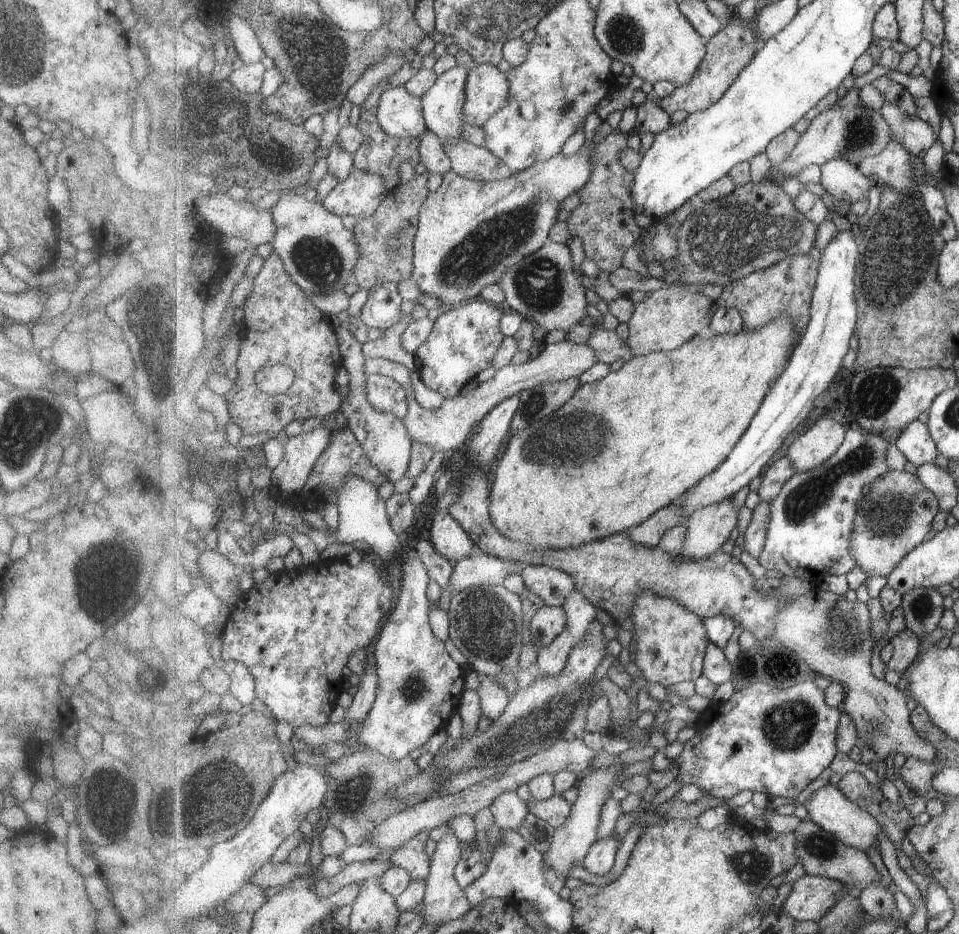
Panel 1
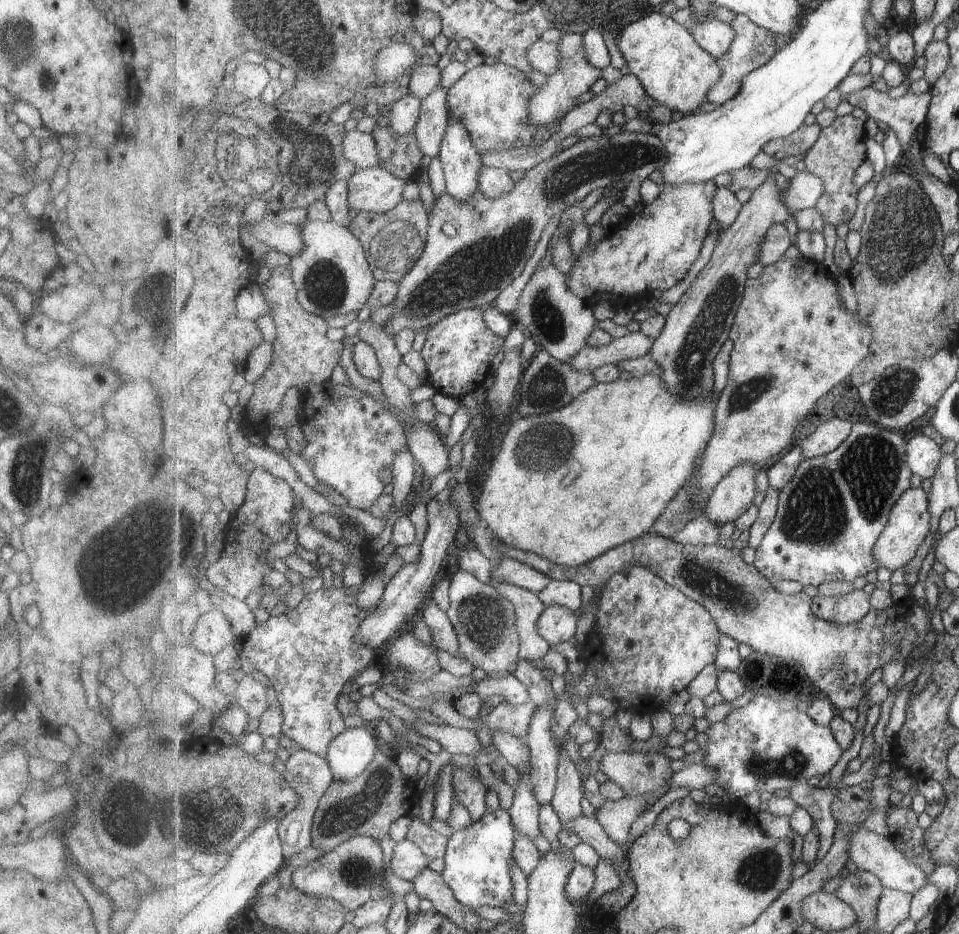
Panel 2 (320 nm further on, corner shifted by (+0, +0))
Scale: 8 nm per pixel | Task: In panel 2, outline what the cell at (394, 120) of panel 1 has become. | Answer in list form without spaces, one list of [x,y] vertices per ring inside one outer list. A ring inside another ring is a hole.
[[[411,93],[392,104],[389,126],[395,134],[407,135],[414,133],[417,127],[422,101]]]

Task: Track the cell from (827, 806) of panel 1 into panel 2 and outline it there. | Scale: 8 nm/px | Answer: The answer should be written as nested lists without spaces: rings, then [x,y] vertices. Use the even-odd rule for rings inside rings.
[[[857,826],[851,834],[851,860],[855,863],[857,870],[873,872],[879,877],[883,886],[896,889],[905,893],[915,894],[917,890],[928,885],[928,875],[910,862],[905,853],[896,848],[897,844],[889,836],[881,836],[873,830],[867,830],[863,826]]]

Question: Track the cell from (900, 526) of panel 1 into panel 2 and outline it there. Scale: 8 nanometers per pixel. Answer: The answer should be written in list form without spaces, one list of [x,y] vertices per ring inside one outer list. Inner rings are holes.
[[[909,488],[904,496],[893,506],[889,514],[888,527],[881,534],[880,540],[877,540],[876,548],[873,550],[873,556],[876,557],[880,566],[889,569],[891,572],[906,566],[907,562],[915,558],[915,552],[921,548],[925,542],[925,537],[931,532],[931,512],[929,512],[929,500],[927,492],[921,488]]]

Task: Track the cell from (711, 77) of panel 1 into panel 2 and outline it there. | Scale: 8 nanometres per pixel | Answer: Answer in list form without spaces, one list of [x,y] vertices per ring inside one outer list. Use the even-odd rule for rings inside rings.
[[[738,15],[733,22],[730,23],[736,33],[736,40],[733,40],[732,47],[724,56],[719,58],[719,64],[723,76],[717,84],[713,84],[713,88],[709,88],[708,102],[723,105],[729,102],[739,94],[745,76],[748,76],[755,68],[761,68],[773,60],[773,56],[777,55],[777,42],[775,36],[768,29],[759,27],[751,21],[746,15]]]

